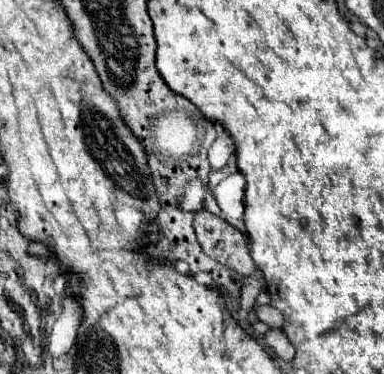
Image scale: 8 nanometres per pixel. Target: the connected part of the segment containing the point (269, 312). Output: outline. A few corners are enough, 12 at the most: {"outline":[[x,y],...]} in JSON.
{"outline":[[272,305],[254,307],[258,319],[268,327],[282,329],[284,315]]}

